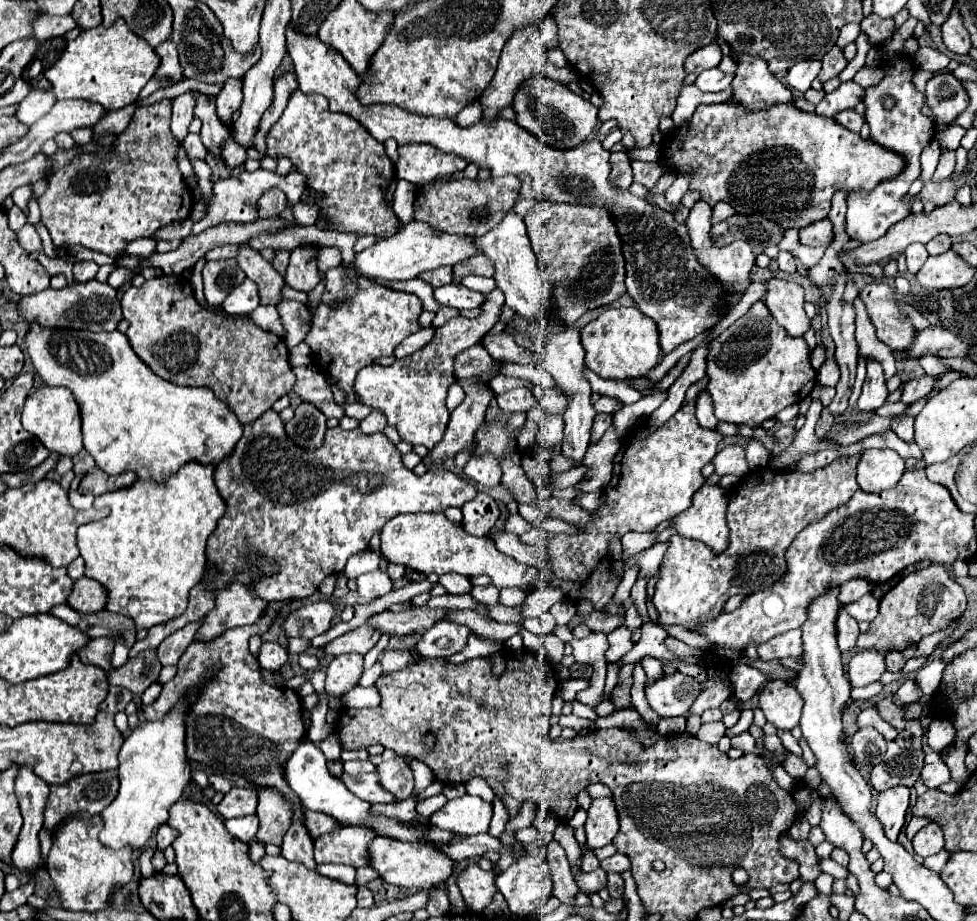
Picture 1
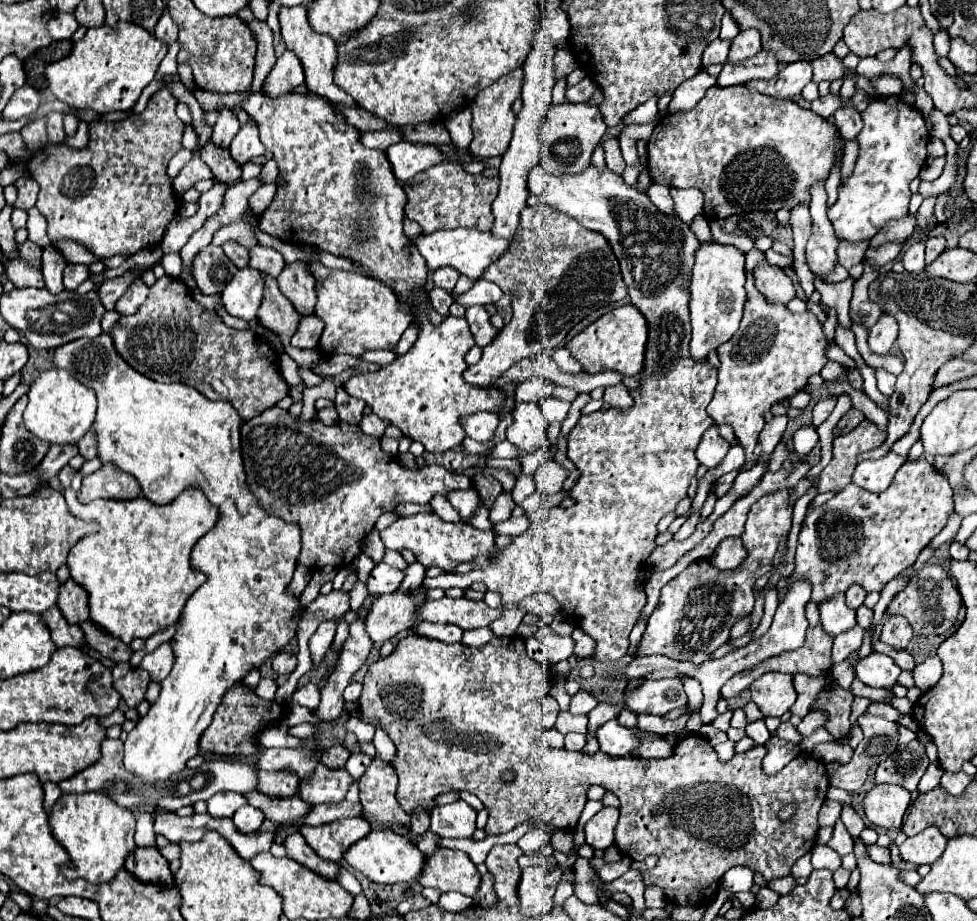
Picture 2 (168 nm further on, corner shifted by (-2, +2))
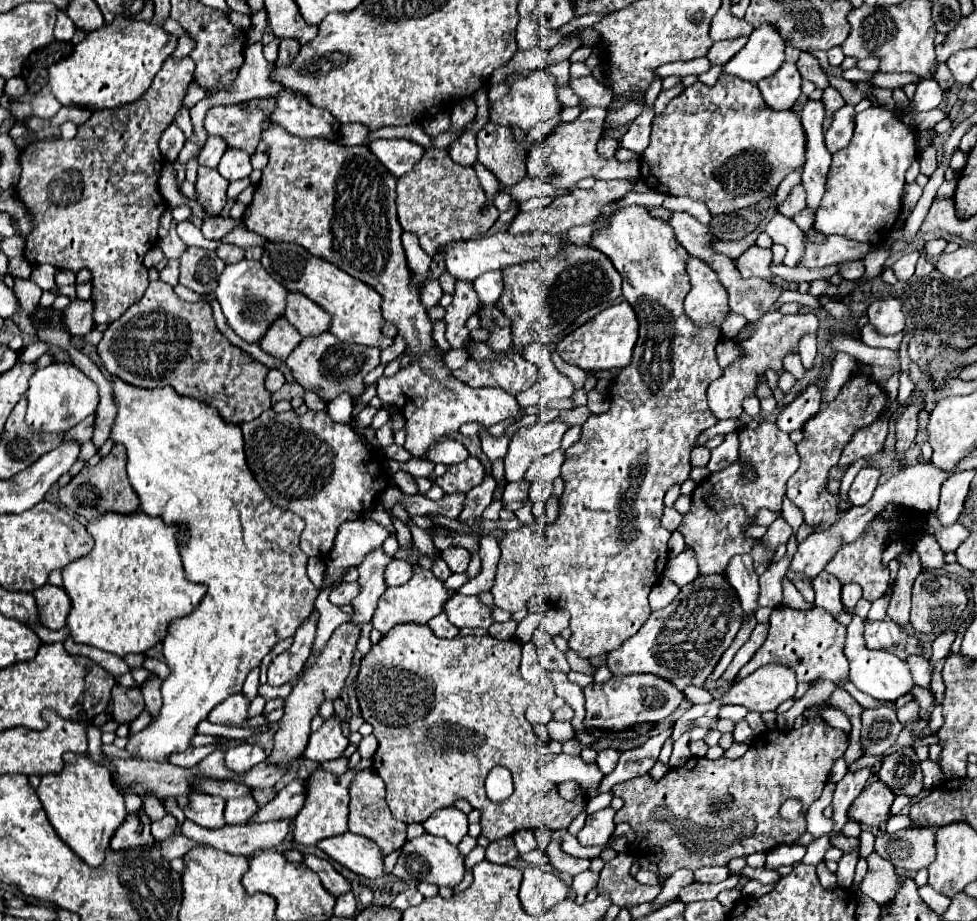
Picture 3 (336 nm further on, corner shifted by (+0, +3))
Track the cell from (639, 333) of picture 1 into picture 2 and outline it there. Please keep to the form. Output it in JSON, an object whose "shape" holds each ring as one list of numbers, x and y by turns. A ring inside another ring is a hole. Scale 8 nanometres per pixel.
{"shape":[[623,305,605,313,595,323,585,327,565,347,587,373,601,373,609,369,621,375,637,375,641,373,641,363,645,359,645,341,647,341,645,319,641,317,641,313,637,313,637,307]]}

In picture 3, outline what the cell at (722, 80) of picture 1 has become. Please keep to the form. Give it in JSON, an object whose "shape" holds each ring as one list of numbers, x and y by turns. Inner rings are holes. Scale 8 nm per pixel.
{"shape":[[767,24,753,30,749,42,723,64,723,74,737,76,757,84,759,80,775,74,785,62,785,42,779,32]]}

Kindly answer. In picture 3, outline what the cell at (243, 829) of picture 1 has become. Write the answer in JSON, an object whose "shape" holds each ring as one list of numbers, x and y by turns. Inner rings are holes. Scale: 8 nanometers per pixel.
{"shape":[[251,796,247,798,231,798,225,806,225,822,227,824,247,824,257,812,257,804]]}

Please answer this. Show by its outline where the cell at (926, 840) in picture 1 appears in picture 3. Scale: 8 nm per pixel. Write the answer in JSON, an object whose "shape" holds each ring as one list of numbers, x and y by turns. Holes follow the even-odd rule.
{"shape":[[911,828,899,830,895,834,883,834,875,840,875,850,885,856,899,870,919,870,927,868,935,860,935,830,933,828]]}

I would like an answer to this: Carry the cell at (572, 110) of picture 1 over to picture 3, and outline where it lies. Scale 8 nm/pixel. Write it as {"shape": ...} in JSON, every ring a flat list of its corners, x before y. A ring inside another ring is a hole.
{"shape":[[589,108,579,114,573,122,561,122,553,128,553,132,547,136,543,144,533,144,527,152,527,172,533,178,541,178,543,182,549,182,555,188,569,190,575,188,575,184,581,178,595,176,601,180,613,180,613,178,639,178,639,162,617,162,615,158,601,158,595,150,599,138,603,136,603,122,605,122,607,110,603,108]]}

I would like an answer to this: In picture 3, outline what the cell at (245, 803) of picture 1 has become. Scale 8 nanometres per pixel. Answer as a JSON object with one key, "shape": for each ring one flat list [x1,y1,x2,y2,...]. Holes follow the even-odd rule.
{"shape":[[195,792,189,796,189,804,185,808,185,818,195,820,197,824,201,824,205,828,221,828,221,826,225,826,223,804,225,804,225,800,219,796]]}

